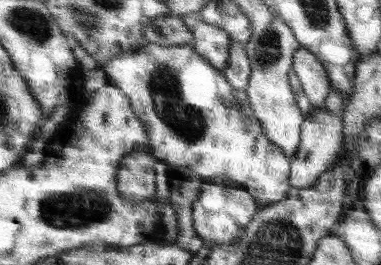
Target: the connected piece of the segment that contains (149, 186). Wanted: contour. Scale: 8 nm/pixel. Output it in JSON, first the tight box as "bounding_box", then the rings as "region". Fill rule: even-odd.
{"bounding_box":[117,150,157,203],"region":[[[145,150],[131,152],[119,162],[117,189],[121,197],[132,203],[143,203],[157,192],[157,173],[153,171],[157,159]]]}

